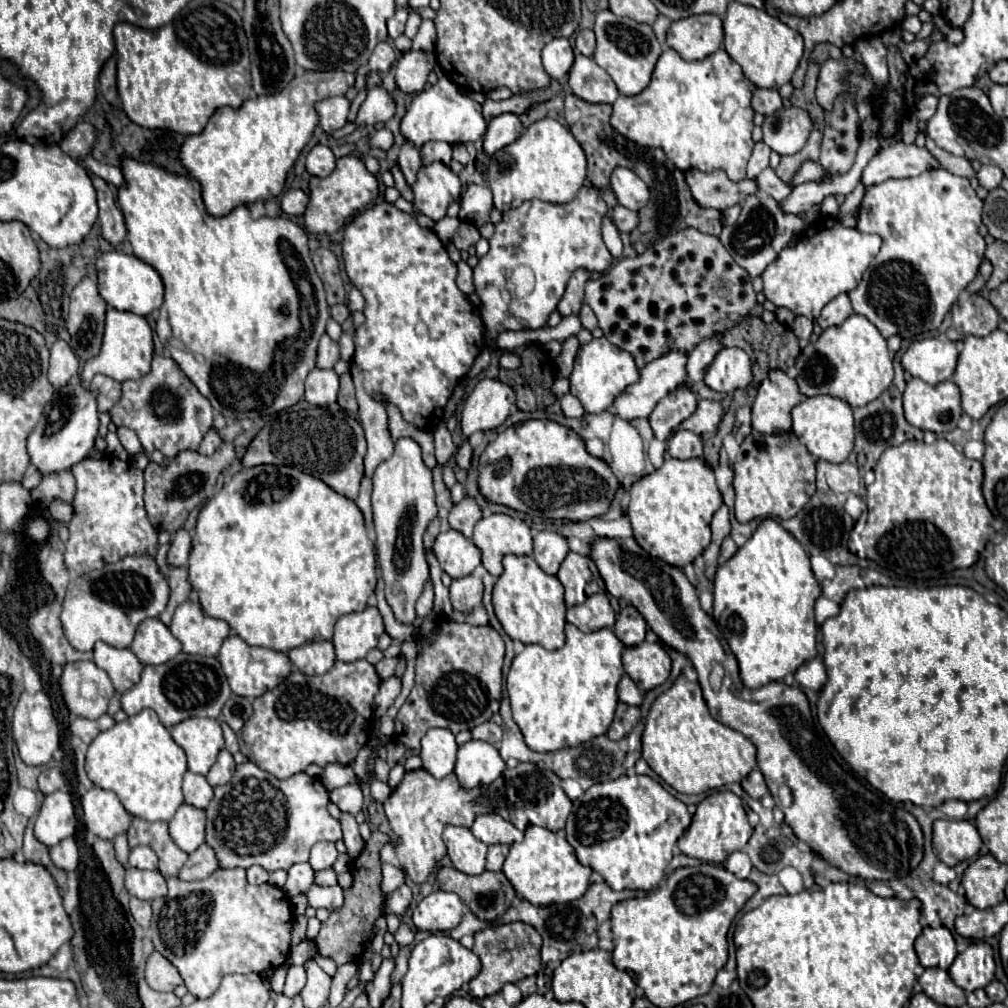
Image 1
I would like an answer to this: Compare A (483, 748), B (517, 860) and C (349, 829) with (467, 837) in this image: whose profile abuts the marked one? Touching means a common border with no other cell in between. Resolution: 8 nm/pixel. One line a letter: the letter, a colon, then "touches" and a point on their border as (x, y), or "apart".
A: apart
B: apart
C: apart

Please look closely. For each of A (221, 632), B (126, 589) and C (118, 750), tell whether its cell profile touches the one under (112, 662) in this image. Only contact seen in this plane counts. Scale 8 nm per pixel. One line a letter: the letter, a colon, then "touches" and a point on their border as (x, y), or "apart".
A: apart
B: touches (109, 644)
C: apart

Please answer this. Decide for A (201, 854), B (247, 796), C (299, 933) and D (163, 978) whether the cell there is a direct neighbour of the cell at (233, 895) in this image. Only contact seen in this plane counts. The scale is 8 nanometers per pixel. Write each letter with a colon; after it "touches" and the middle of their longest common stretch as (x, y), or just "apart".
A: touches (196, 880)
B: touches (232, 868)
C: touches (290, 931)
D: touches (171, 963)

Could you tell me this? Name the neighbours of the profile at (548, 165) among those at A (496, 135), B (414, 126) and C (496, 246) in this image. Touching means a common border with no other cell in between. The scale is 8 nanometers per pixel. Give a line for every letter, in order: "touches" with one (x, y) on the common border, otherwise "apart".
A: touches (505, 146)
B: apart
C: touches (546, 201)

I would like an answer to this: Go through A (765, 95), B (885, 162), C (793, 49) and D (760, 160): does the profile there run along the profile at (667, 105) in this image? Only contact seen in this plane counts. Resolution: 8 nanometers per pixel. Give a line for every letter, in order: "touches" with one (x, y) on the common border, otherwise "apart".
A: touches (750, 101)
B: apart
C: touches (740, 67)
D: touches (748, 159)

